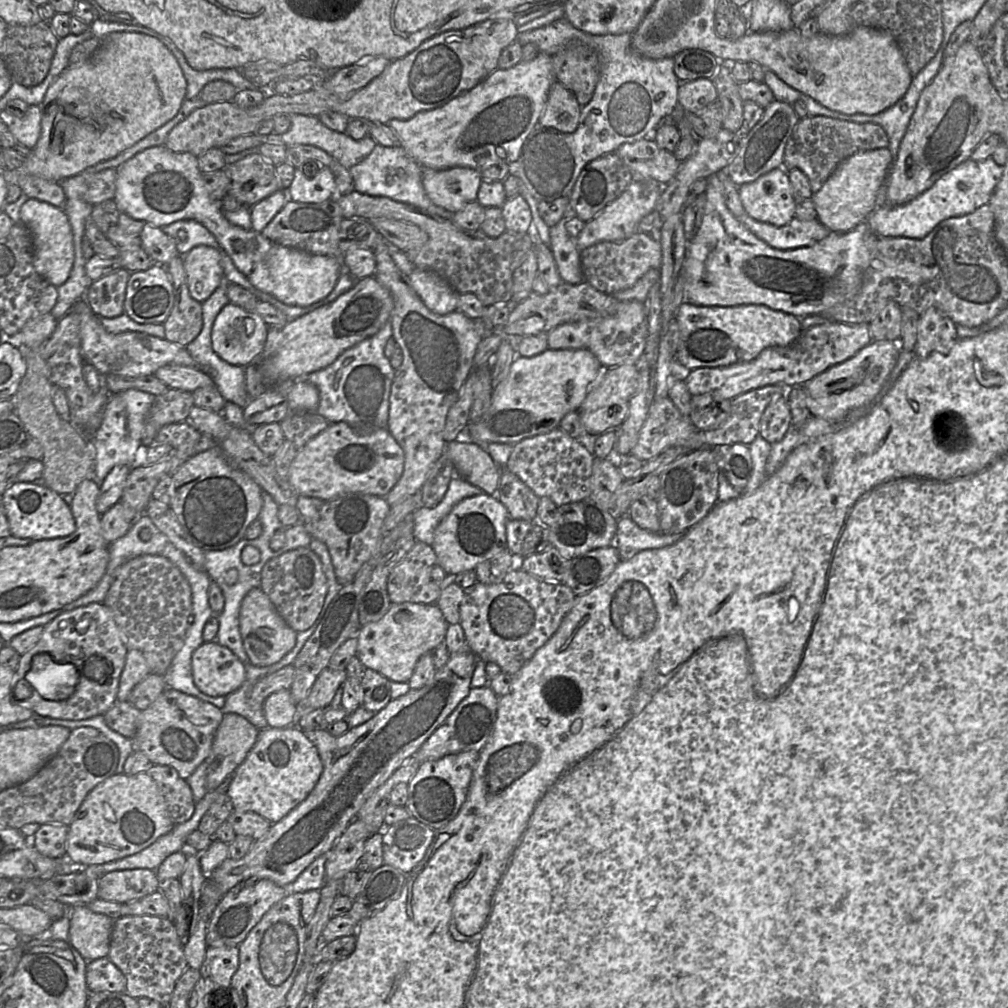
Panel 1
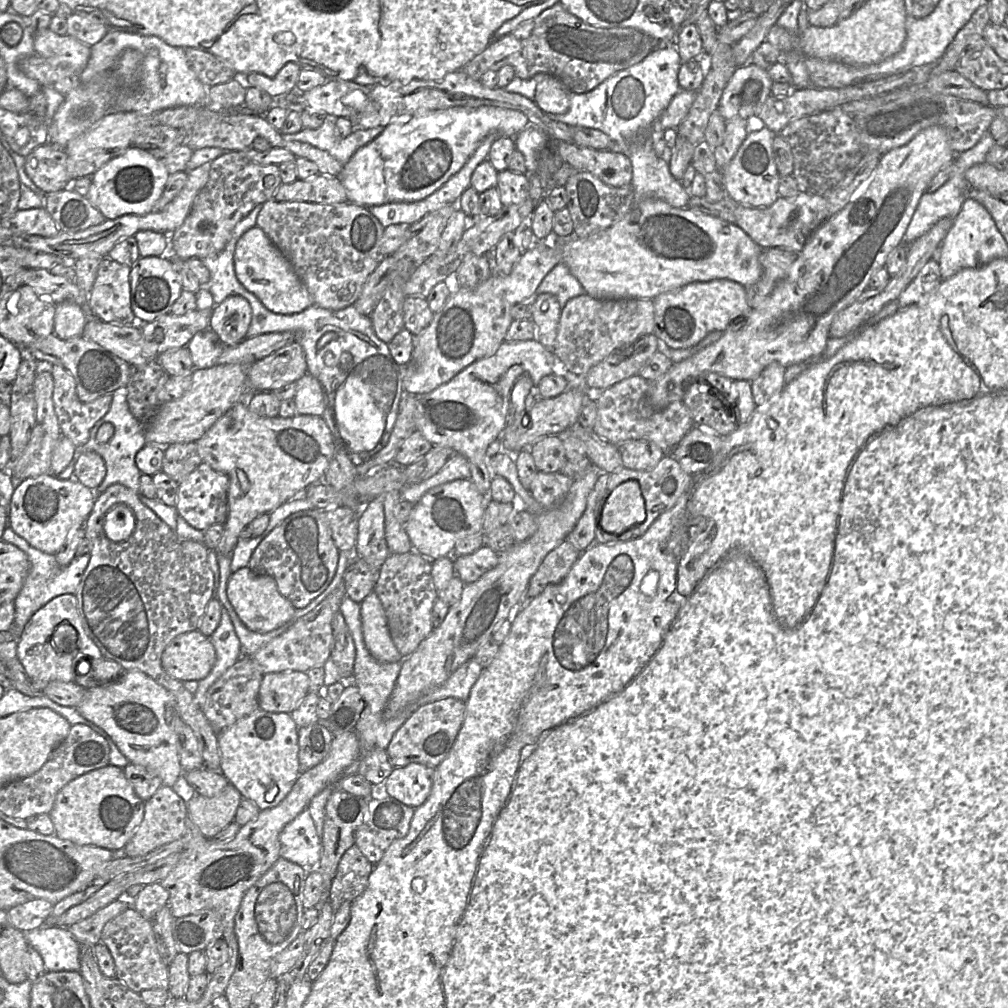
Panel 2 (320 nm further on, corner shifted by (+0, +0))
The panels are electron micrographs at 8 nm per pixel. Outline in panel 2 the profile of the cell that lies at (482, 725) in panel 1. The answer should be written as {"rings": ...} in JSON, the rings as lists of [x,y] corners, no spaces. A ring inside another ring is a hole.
{"rings":[[[448,697],[417,708],[396,731],[386,753],[394,767],[420,763],[435,768],[449,754],[465,718],[466,702]]]}

